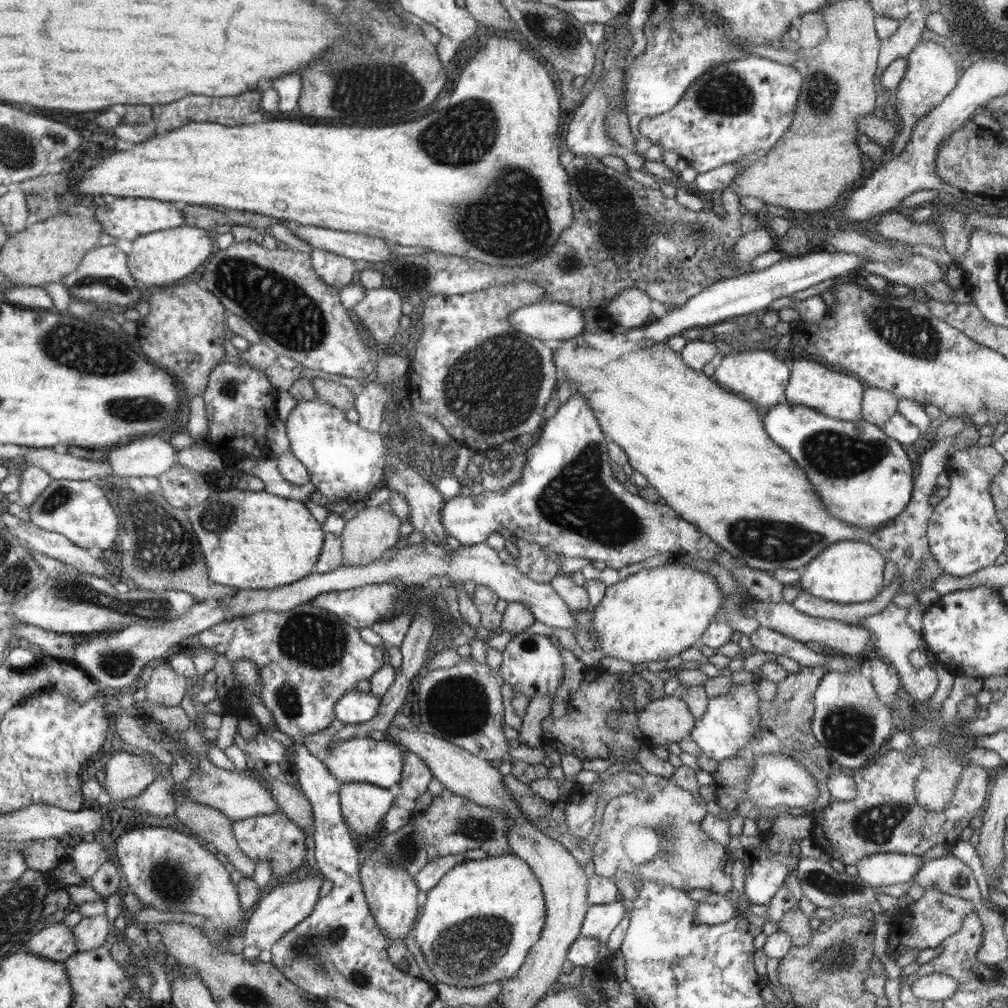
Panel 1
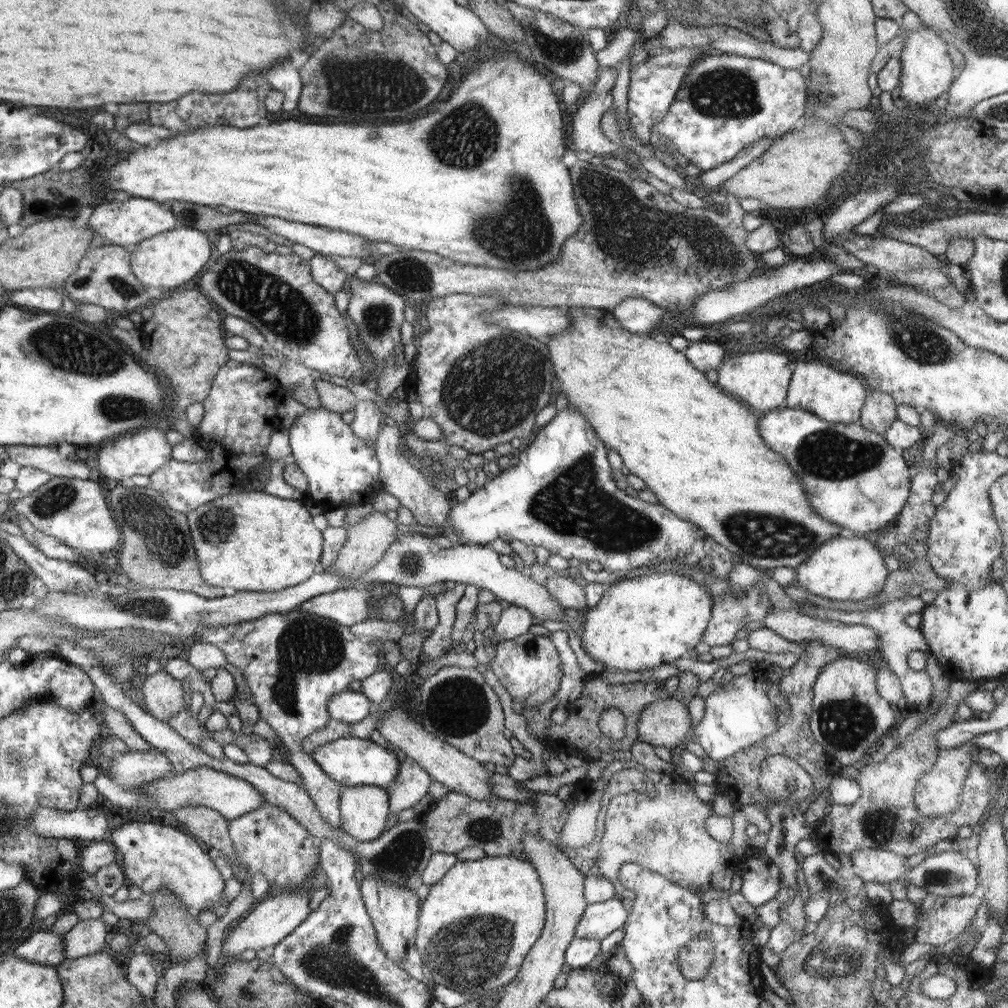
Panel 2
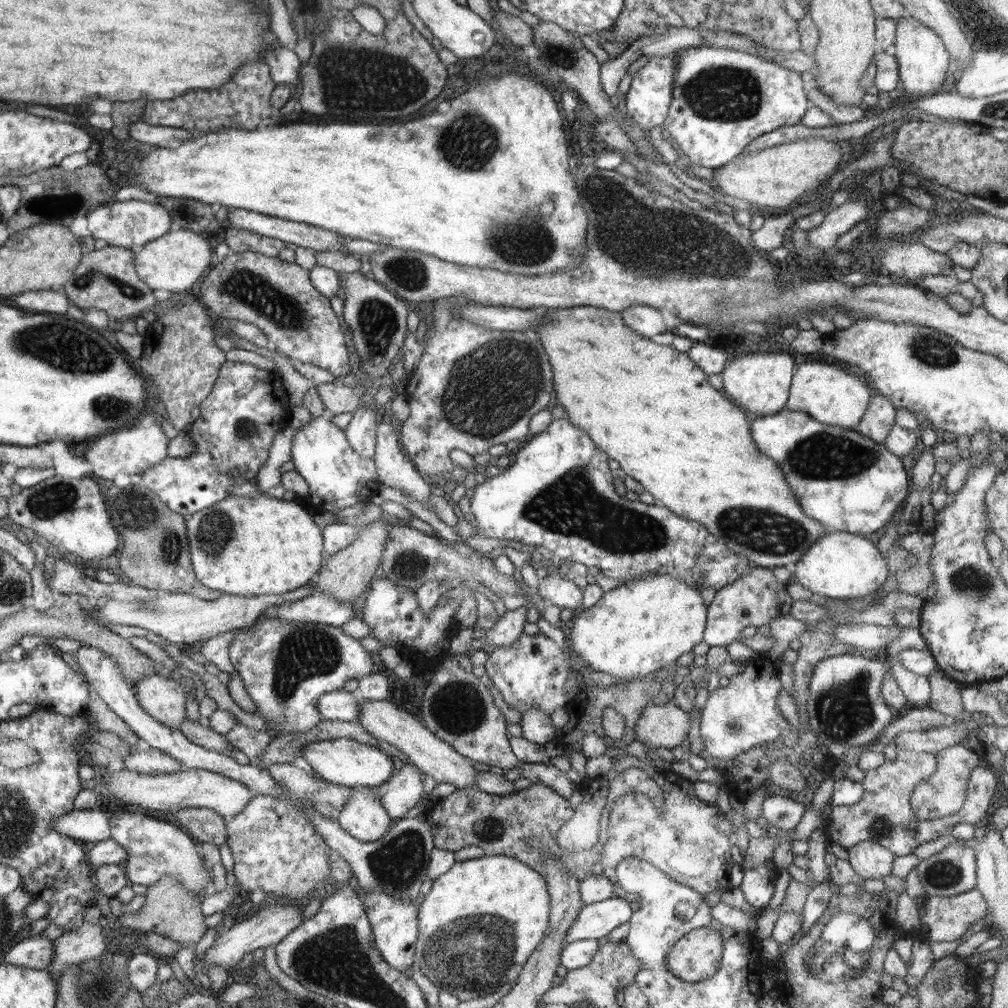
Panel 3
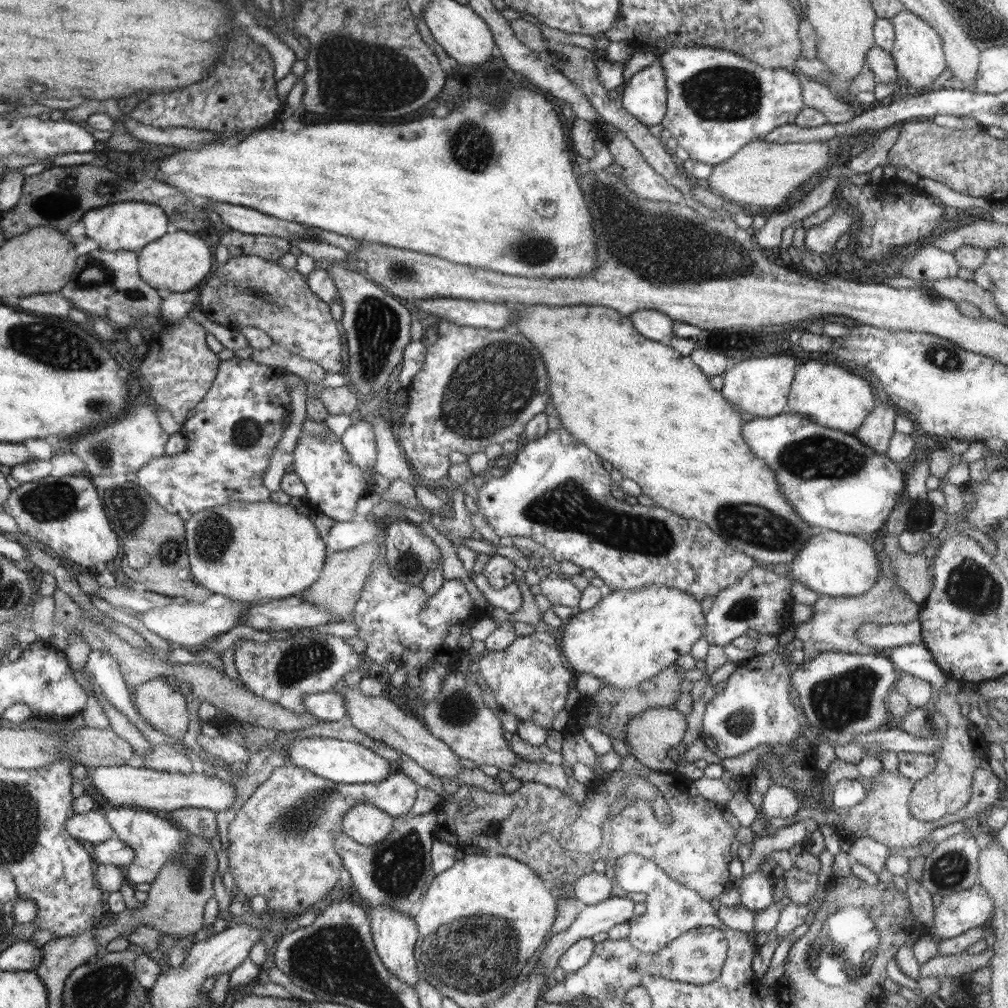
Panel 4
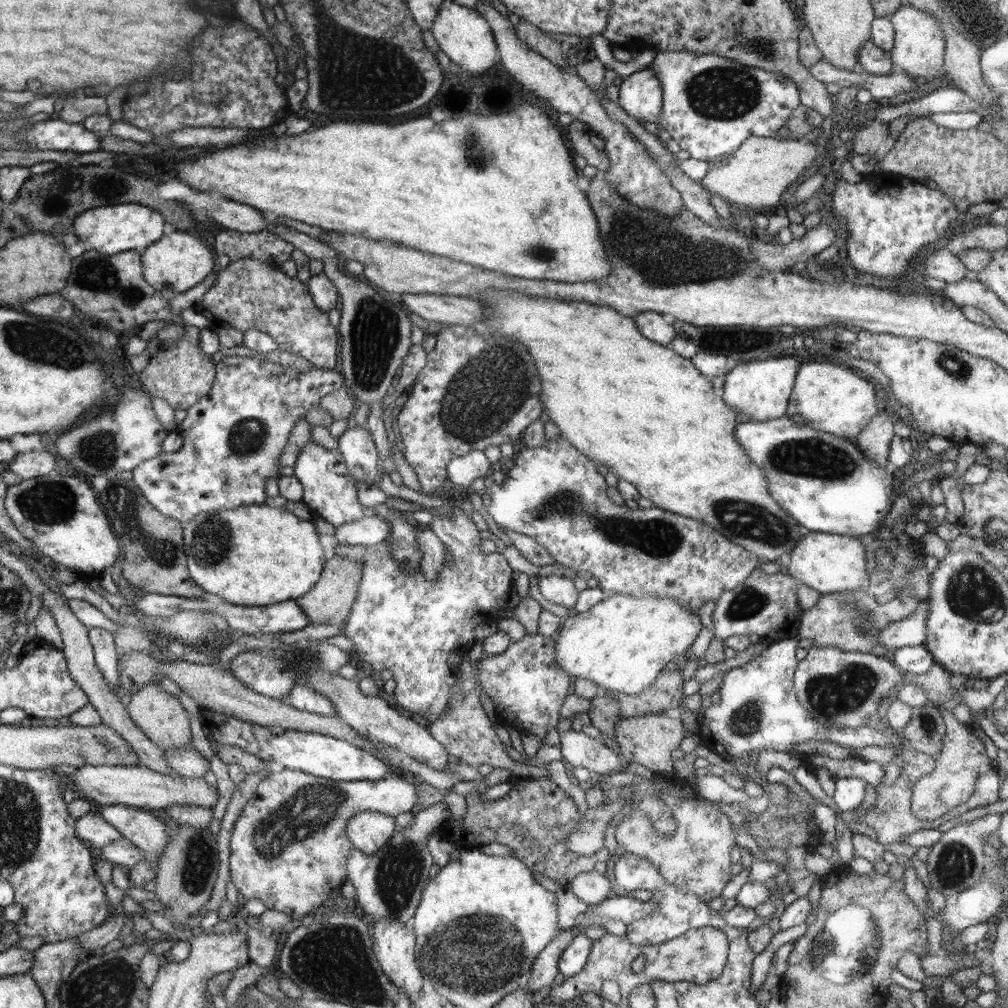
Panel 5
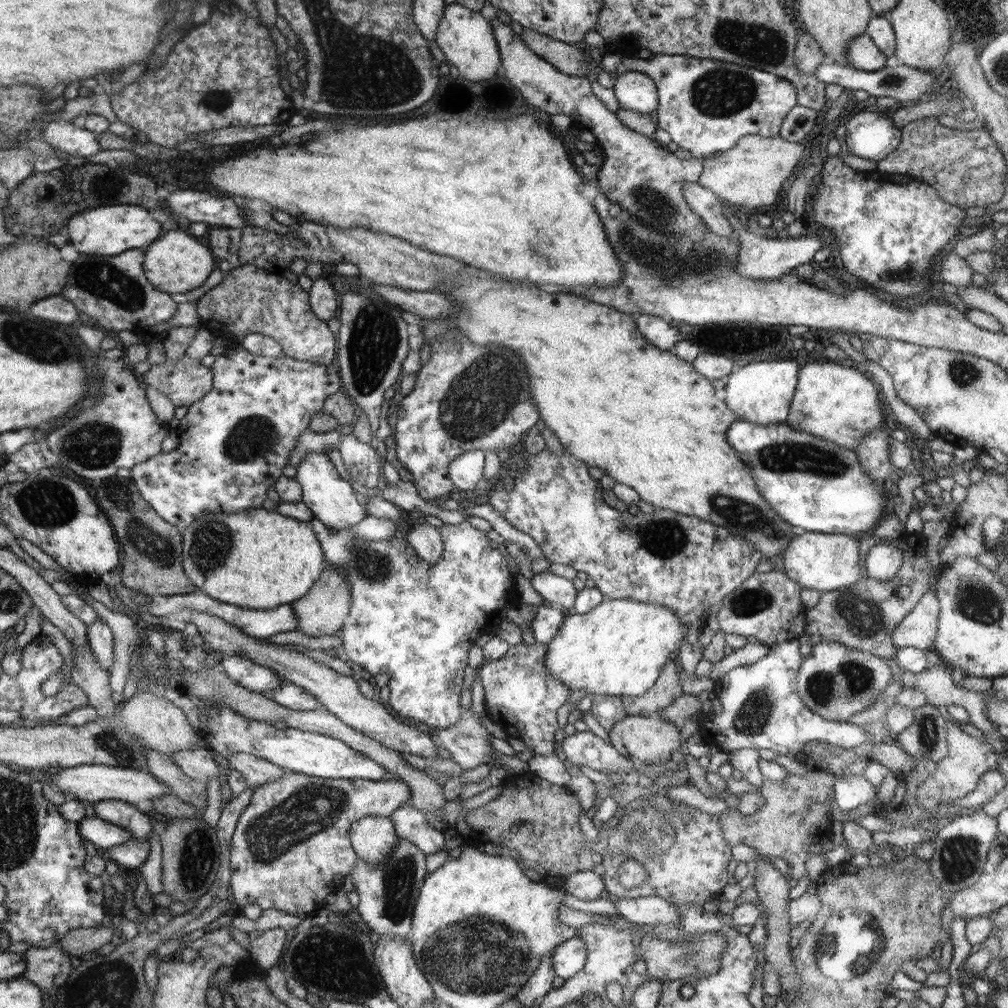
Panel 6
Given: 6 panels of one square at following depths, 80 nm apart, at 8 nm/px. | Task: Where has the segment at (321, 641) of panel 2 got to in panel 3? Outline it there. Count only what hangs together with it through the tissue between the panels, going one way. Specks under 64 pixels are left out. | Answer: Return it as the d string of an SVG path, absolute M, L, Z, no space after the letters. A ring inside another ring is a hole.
M268 618L232 632L234 637L228 647L231 663L240 675L247 694L256 704L257 714L281 726L278 734L306 732L318 726L324 719L318 704L321 696L344 687L350 679L359 680L360 677L368 676L374 670L372 656L362 648L362 644L346 636L340 627L329 624L282 622L280 619Z

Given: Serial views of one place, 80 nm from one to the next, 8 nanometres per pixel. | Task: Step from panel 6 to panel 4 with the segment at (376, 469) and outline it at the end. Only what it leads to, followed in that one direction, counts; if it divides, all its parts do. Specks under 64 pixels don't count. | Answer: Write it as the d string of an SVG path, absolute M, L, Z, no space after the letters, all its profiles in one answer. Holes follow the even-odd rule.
M370 420L352 423L341 437L341 443L350 453L351 460L364 472L373 468L377 461L375 432Z

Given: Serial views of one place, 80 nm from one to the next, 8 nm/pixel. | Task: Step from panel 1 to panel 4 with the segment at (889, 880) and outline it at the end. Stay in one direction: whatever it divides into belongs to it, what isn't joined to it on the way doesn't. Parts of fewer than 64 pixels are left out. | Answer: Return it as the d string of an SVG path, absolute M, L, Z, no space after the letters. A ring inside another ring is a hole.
M860 837L852 842L847 856L852 866L863 866L879 874L886 868L888 855L892 854L889 846L870 837Z

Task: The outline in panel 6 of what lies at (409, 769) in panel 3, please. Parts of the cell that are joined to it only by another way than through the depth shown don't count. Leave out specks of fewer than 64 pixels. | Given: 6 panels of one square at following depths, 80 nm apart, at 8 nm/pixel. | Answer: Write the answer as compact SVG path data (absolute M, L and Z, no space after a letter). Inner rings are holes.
M286 771L284 776L277 778L274 782L269 782L259 786L250 797L250 802L246 809L242 811L240 818L238 819L235 831L232 838L230 838L230 868L231 877L229 880L229 887L231 890L232 901L234 904L239 905L241 908L246 904L258 904L260 908L275 908L276 910L283 910L284 912L293 914L294 916L301 916L306 918L306 914L323 908L325 906L324 900L328 894L336 892L342 884L342 880L351 874L351 870L356 867L357 853L353 849L352 841L348 840L348 836L351 832L351 827L357 820L366 818L367 816L384 816L389 817L393 812L401 807L404 803L411 800L411 794L407 784L396 778L388 778L385 780L375 781L368 779L323 779L316 776L308 776L300 774L298 772Z

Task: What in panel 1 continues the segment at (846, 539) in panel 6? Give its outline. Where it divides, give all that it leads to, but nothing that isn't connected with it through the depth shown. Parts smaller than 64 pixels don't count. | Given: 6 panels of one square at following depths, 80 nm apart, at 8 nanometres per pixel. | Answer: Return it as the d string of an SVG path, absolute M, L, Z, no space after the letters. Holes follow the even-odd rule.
M841 540L825 548L805 567L799 569L801 590L811 596L837 604L864 603L879 596L884 587L884 566L888 560L864 540Z

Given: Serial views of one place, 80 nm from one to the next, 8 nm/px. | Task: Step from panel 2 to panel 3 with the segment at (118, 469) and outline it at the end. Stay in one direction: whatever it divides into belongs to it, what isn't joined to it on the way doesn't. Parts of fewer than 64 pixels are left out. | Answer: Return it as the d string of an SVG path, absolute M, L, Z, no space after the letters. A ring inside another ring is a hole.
M148 418L138 424L126 425L116 431L110 431L101 437L90 440L84 452L85 460L93 466L95 476L113 480L118 473L124 475L142 474L150 467L156 466L169 458L169 438L162 432L156 422L148 422Z

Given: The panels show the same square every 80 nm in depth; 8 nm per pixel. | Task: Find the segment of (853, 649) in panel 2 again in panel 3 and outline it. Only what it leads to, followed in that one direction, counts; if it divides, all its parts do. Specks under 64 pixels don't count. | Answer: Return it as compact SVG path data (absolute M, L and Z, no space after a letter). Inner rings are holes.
M780 615L770 622L770 635L776 640L776 646L769 650L771 660L776 661L784 651L788 650L789 643L794 639L799 639L804 630L808 630L808 624L792 617L791 615ZM846 623L832 629L834 640L846 646L852 646L857 653L885 649L898 637L896 628L884 628L876 624Z

